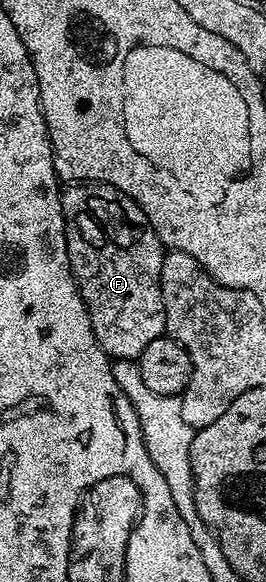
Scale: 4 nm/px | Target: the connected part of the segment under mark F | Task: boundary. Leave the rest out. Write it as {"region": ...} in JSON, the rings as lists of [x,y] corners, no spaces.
{"region":[[[72,183],[61,192],[60,202],[64,212],[64,234],[68,248],[68,262],[76,280],[78,291],[86,303],[94,335],[109,358],[118,361],[136,361],[154,339],[165,336],[164,304],[162,303],[162,263],[165,248],[146,219],[142,207],[122,191],[99,183]]]}

